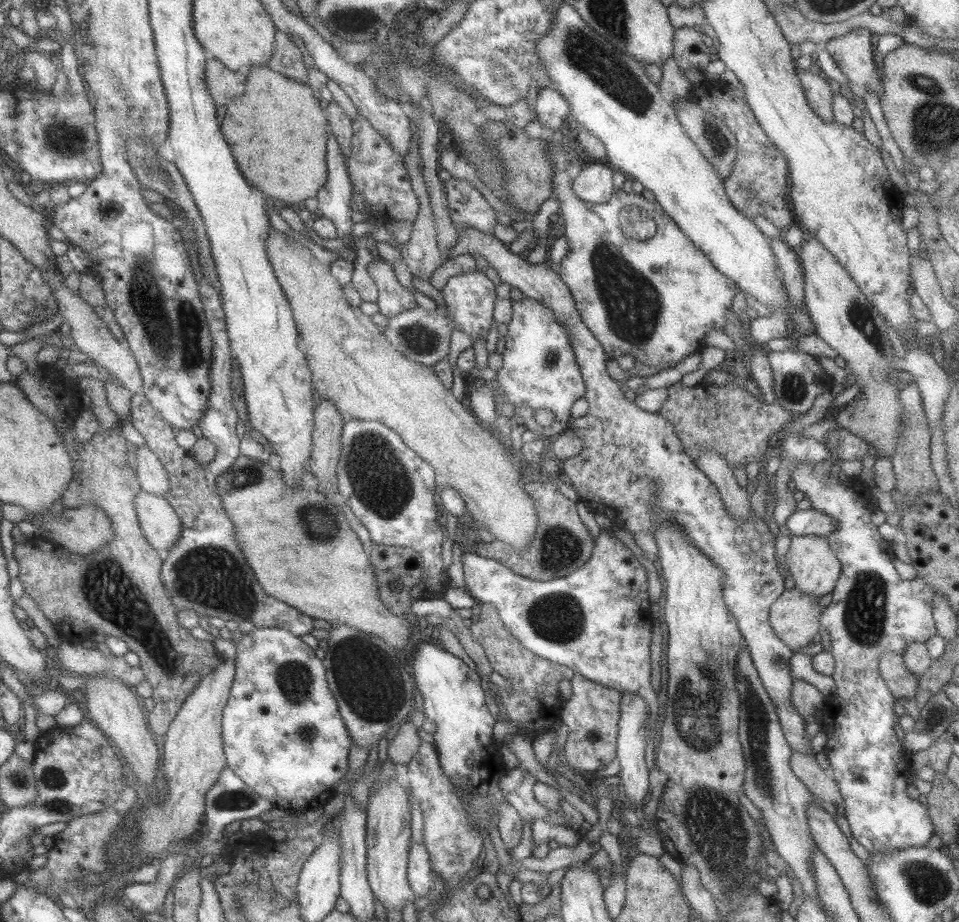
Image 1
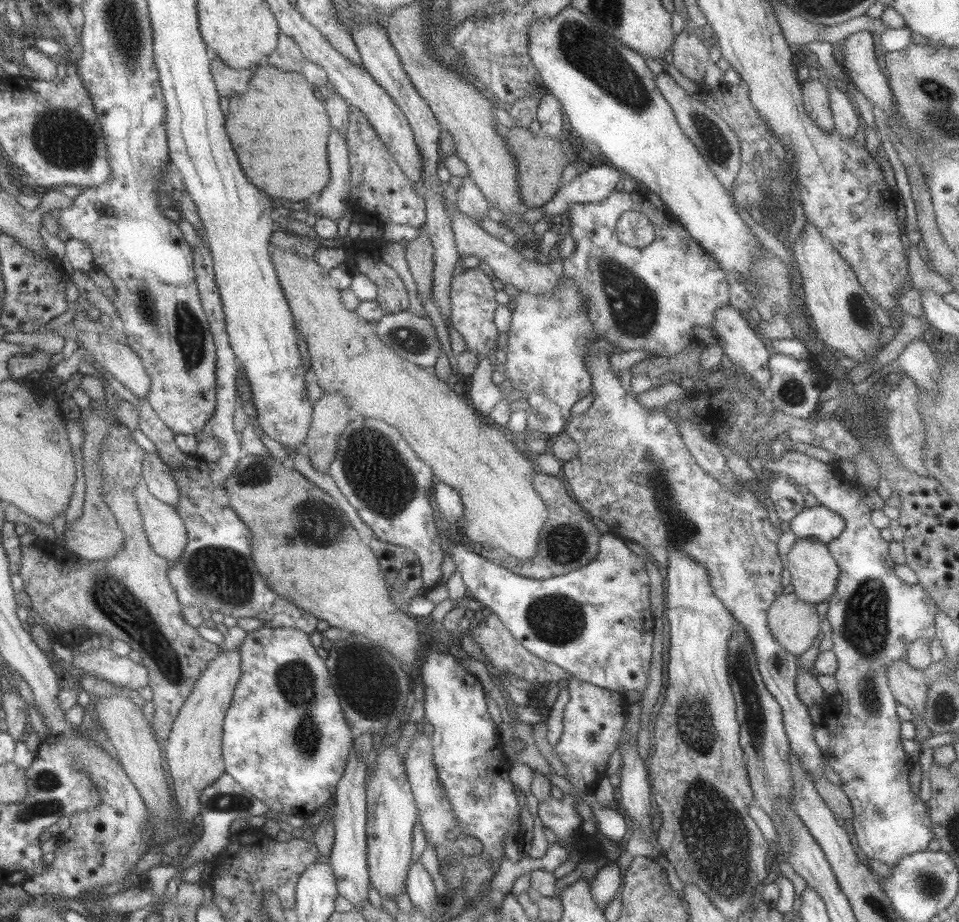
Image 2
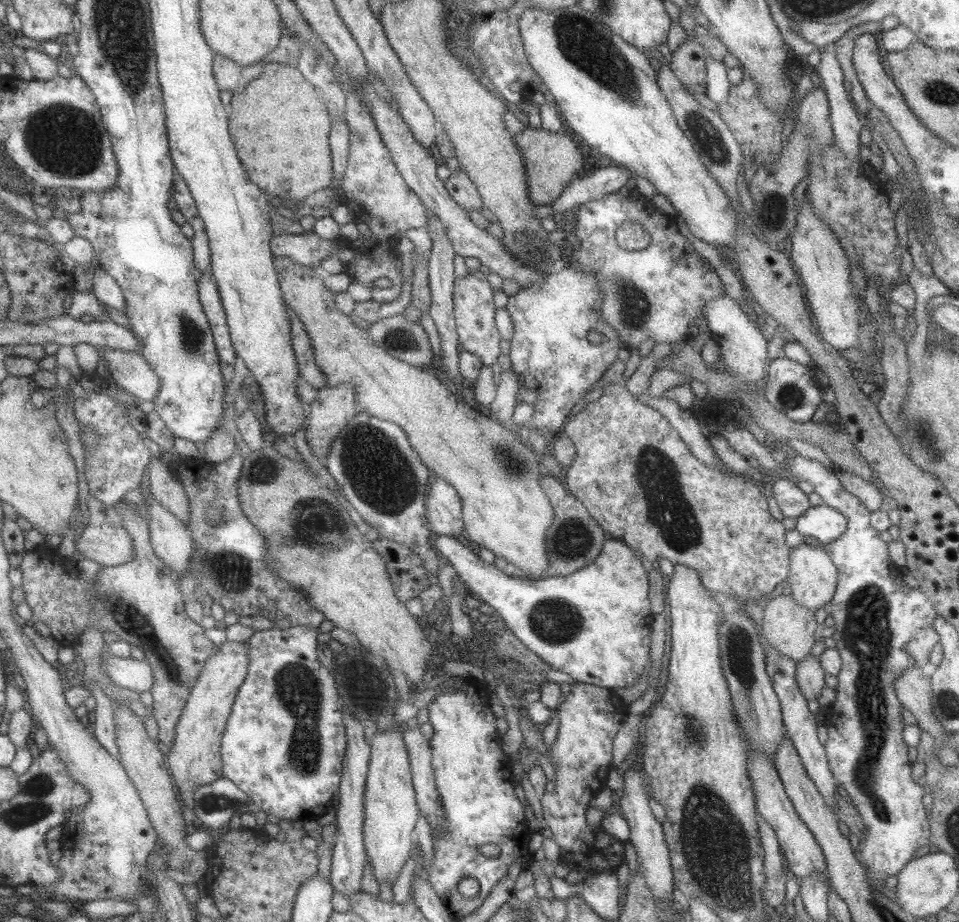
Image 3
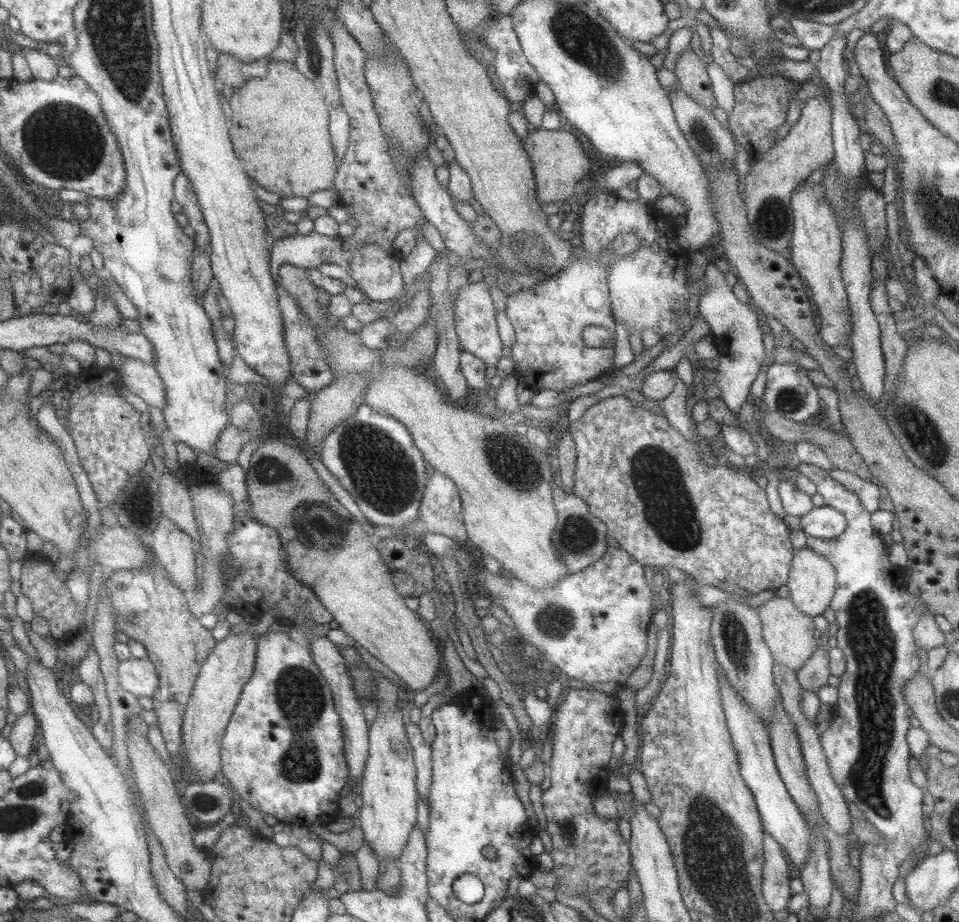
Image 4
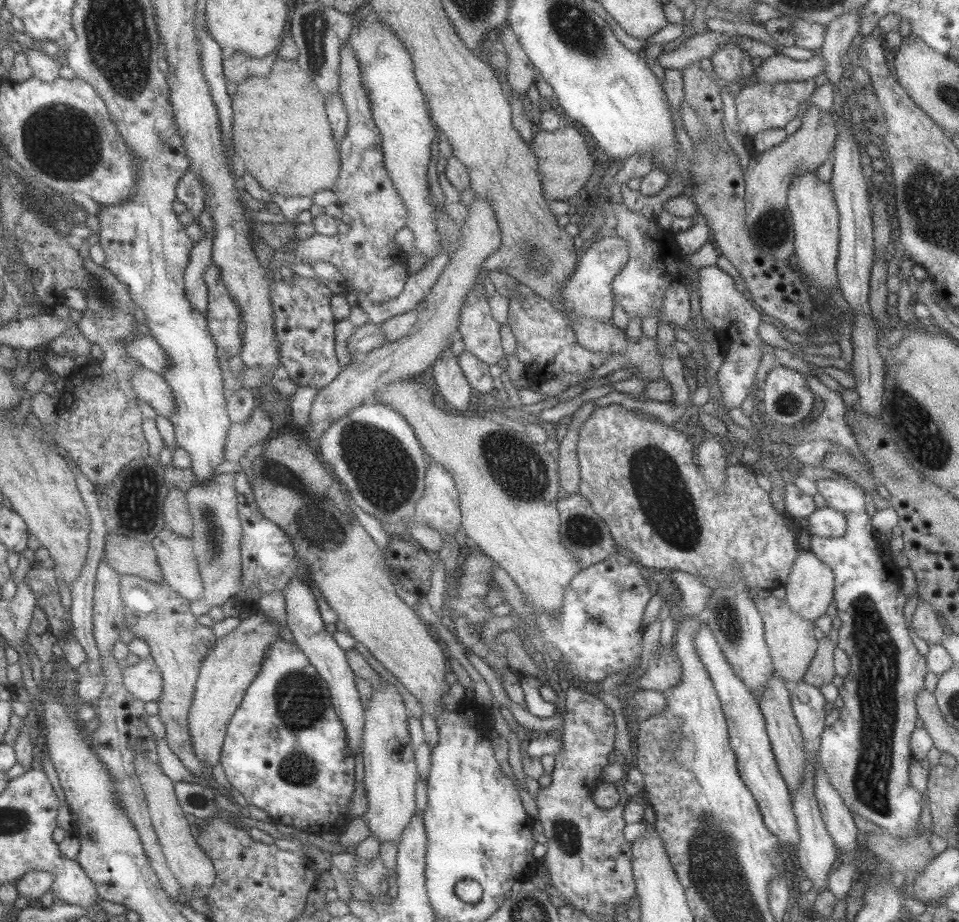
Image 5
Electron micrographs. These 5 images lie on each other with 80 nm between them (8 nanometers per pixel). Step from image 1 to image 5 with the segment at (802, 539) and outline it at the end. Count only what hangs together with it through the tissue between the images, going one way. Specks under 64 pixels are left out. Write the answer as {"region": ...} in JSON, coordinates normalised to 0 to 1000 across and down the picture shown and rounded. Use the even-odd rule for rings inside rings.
{"region":[[[833,598],[818,633],[823,659],[848,675],[867,655],[870,641],[869,619],[845,598]]]}

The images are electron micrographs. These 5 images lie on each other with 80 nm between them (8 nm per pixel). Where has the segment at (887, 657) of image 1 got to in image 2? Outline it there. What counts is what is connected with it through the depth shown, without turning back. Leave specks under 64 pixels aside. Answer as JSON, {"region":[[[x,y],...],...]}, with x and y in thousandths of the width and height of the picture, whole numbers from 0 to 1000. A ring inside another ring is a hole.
{"region":[[[945,716],[931,717],[924,722],[924,734],[933,761],[961,777],[961,768],[969,748],[964,729],[952,725]]]}

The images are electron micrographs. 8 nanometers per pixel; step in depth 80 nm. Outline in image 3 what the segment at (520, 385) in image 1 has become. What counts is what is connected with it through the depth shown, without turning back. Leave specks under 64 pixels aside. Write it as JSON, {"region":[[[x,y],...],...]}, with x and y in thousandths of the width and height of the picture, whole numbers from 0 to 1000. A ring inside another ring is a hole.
{"region":[[[588,290],[581,296],[570,296],[566,306],[542,312],[530,321],[527,336],[532,341],[535,358],[532,364],[532,401],[539,409],[540,415],[560,428],[556,438],[556,449],[550,462],[554,467],[569,465],[577,473],[582,472],[593,453],[597,439],[617,423],[627,407],[642,390],[643,381],[649,375],[643,360],[626,346],[621,332],[627,328],[627,316],[619,302],[601,293]],[[621,358],[628,362],[628,370],[614,371],[613,360]]]}

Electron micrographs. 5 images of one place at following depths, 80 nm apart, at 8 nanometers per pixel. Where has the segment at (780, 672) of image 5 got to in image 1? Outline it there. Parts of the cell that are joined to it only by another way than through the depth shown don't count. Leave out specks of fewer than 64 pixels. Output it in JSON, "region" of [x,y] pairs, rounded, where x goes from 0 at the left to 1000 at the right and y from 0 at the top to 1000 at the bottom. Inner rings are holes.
{"region":[[[831,637],[819,639],[804,655],[801,662],[801,674],[810,689],[810,692],[819,697],[827,707],[832,705],[844,696],[850,688],[853,687],[854,667],[857,658],[854,657],[852,648],[836,643]]]}

